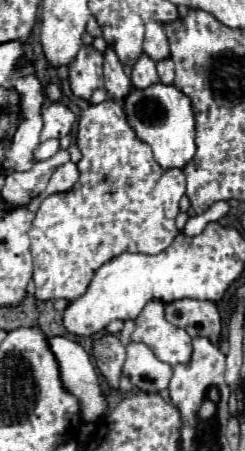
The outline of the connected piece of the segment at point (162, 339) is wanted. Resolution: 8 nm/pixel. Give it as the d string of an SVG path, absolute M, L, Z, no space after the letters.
M161 299L149 301L137 319L125 321L119 341L123 345L143 341L159 361L169 365L187 363L191 359L191 337L165 319L165 303Z

